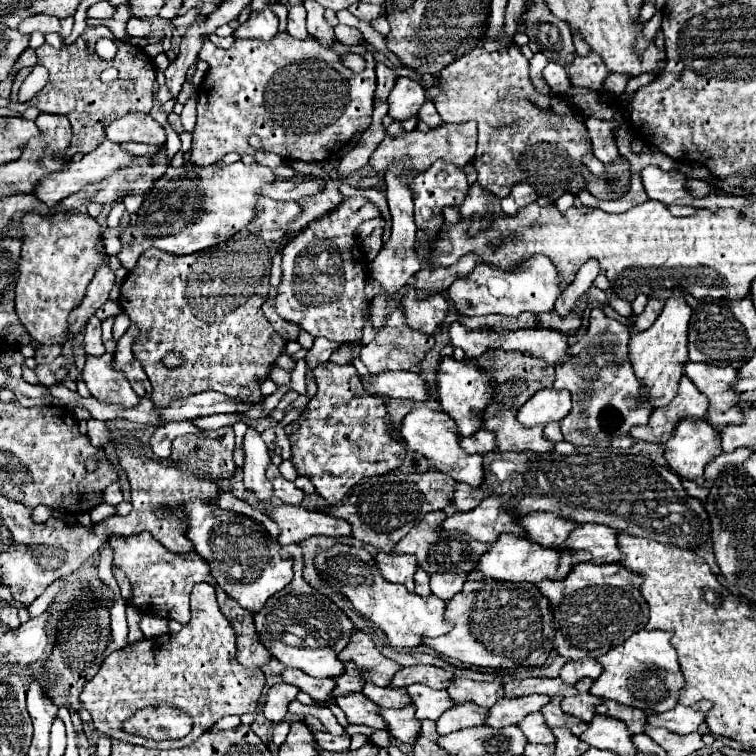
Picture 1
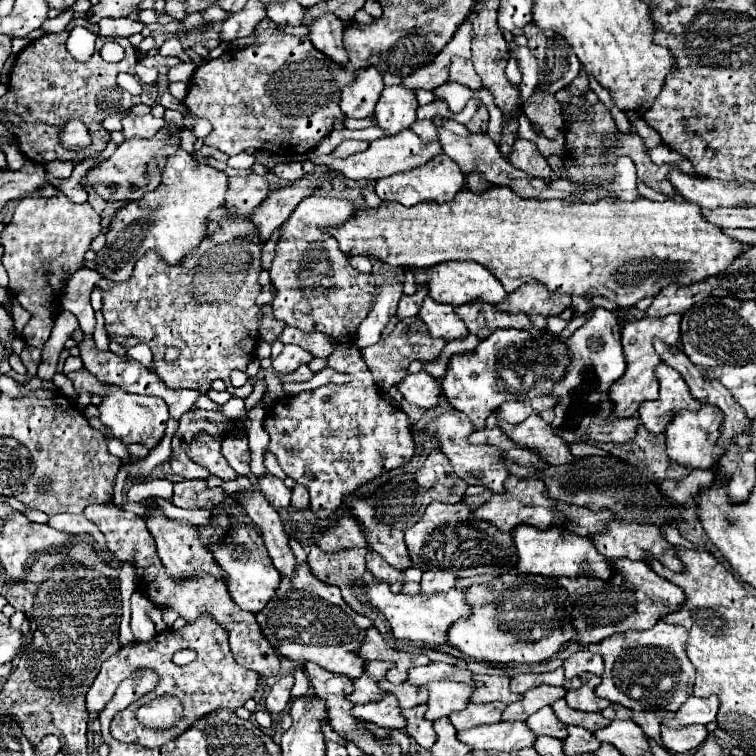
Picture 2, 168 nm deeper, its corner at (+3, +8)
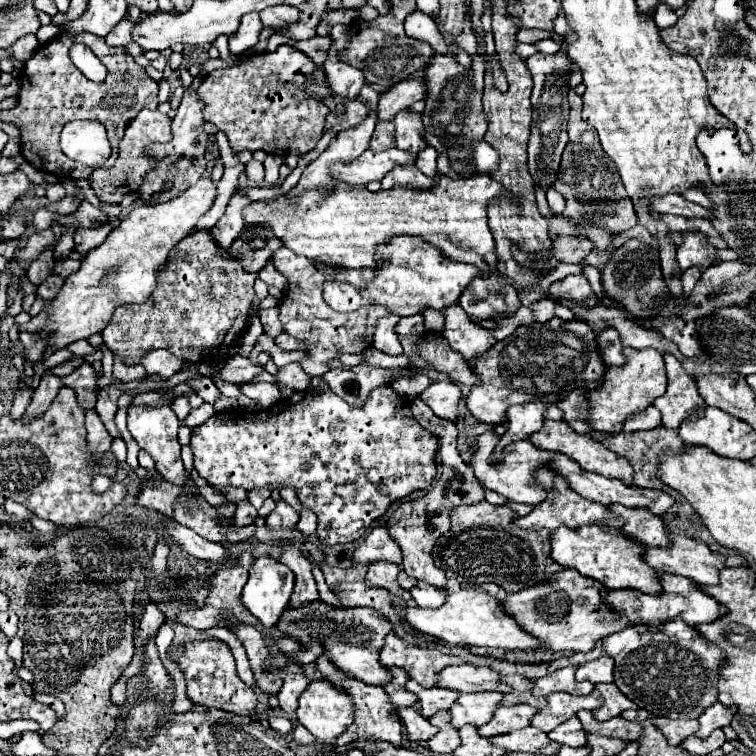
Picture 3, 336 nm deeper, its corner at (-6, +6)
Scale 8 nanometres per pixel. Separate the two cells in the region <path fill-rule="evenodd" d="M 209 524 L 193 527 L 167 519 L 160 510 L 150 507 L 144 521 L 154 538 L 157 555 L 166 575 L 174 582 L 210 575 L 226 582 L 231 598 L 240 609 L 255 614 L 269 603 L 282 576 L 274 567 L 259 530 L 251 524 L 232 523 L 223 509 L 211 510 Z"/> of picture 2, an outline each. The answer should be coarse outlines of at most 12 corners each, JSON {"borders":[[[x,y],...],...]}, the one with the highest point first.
{"borders":[[[221,507],[193,527],[149,508],[144,521],[174,582],[210,575],[225,582],[211,544],[231,521]],[[232,523],[215,562],[231,598],[255,614],[282,576],[259,530]]]}

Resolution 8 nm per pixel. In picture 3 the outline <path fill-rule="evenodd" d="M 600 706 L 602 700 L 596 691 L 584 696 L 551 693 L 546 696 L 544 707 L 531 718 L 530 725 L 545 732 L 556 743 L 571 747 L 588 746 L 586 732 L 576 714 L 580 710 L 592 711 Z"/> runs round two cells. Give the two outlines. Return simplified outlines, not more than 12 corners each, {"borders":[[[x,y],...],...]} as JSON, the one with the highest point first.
{"borders":[[[555,692],[530,725],[550,733],[580,710],[602,706],[600,693]],[[576,716],[547,733],[551,741],[571,747],[588,746]]]}

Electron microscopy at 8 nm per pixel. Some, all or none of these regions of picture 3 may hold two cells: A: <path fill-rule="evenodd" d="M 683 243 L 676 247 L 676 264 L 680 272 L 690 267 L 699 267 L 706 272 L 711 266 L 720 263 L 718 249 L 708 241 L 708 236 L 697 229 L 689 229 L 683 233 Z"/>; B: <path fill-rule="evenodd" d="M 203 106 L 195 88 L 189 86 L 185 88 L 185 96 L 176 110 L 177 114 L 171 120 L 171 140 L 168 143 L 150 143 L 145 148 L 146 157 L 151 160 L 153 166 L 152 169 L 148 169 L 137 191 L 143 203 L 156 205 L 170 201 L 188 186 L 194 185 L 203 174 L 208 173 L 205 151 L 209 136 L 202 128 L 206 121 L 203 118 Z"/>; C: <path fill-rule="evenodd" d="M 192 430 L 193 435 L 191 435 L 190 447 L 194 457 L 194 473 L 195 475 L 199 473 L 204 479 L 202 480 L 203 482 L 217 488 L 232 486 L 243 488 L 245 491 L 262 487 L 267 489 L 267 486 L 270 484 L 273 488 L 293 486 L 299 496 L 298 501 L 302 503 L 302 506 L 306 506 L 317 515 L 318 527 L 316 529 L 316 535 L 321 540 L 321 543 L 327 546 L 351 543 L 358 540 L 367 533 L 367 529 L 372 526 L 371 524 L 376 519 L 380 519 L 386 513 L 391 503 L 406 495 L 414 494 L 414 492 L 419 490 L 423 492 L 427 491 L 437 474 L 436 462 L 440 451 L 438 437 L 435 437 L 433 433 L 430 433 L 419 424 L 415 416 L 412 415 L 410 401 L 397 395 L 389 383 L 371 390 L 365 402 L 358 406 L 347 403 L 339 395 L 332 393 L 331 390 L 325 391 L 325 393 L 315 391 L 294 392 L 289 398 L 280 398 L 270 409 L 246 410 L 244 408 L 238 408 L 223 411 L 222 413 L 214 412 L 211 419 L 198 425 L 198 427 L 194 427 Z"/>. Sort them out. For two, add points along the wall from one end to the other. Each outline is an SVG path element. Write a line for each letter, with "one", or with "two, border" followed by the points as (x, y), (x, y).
A: one
B: one
C: one

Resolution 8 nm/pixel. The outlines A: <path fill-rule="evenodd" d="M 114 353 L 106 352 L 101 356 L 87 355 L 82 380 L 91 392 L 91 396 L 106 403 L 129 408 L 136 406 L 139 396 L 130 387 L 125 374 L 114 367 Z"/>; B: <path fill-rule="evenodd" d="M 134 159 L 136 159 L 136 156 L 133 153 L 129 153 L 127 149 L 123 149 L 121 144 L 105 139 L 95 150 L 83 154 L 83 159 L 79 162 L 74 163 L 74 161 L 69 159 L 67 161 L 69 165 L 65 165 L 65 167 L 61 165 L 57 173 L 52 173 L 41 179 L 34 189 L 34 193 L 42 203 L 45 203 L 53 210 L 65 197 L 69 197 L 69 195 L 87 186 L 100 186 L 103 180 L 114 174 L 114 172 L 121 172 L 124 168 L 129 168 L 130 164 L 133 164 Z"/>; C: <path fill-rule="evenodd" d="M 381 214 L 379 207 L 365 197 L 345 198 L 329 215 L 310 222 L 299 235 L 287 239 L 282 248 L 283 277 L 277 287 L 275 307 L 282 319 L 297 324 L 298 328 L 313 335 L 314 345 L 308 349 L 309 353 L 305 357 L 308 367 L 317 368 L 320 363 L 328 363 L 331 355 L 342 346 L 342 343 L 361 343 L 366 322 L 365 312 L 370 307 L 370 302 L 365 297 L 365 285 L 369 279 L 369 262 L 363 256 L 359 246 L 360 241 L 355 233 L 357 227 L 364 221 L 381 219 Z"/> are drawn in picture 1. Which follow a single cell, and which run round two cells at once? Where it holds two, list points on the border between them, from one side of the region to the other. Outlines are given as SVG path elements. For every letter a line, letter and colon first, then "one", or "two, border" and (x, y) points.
A: one
B: one
C: two, border (314, 338), (316, 336), (325, 336), (341, 343)

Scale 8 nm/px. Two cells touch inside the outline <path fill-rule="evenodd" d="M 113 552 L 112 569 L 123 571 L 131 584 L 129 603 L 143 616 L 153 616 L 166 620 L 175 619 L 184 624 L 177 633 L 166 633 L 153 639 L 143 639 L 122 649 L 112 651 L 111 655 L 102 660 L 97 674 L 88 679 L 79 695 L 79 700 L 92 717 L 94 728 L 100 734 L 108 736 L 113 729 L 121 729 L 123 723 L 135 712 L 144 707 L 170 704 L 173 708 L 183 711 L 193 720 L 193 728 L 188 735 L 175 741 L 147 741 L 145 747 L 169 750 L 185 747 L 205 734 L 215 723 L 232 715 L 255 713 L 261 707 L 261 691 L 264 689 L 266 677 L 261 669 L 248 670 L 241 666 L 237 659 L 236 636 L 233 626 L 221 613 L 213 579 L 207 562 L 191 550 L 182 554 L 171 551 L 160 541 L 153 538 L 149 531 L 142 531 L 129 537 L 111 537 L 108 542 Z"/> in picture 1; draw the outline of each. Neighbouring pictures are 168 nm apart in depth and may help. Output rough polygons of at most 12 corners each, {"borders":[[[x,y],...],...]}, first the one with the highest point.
{"borders":[[[149,531],[111,537],[112,569],[143,616],[189,623],[196,583],[215,583],[191,550]],[[212,583],[177,633],[112,651],[79,700],[108,736],[144,707],[215,723],[261,707]]]}

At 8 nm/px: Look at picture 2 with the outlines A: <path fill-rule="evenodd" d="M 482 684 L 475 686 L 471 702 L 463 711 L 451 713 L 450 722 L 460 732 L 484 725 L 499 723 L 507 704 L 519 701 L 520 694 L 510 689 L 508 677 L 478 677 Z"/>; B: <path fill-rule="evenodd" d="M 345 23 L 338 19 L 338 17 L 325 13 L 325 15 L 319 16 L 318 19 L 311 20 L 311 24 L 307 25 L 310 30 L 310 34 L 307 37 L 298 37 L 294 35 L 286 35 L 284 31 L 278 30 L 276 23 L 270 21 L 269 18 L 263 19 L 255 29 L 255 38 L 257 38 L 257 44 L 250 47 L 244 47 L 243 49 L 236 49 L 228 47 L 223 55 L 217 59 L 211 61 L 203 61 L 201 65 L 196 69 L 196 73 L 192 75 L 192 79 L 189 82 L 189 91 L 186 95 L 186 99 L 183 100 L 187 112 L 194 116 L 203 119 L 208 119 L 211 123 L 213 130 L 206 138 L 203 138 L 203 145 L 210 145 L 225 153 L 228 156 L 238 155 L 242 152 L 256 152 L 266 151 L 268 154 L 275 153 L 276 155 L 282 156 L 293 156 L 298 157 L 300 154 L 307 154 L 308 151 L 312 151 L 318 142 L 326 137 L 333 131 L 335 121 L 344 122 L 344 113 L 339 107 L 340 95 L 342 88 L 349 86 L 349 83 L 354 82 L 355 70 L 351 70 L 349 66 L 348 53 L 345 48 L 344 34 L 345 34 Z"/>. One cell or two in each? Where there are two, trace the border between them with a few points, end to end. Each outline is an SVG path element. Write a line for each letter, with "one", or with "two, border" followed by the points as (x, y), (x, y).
A: two, border (471, 702), (487, 703), (497, 700), (503, 701), (506, 704)
B: two, border (309, 36), (311, 44), (317, 50), (336, 63), (349, 67)

